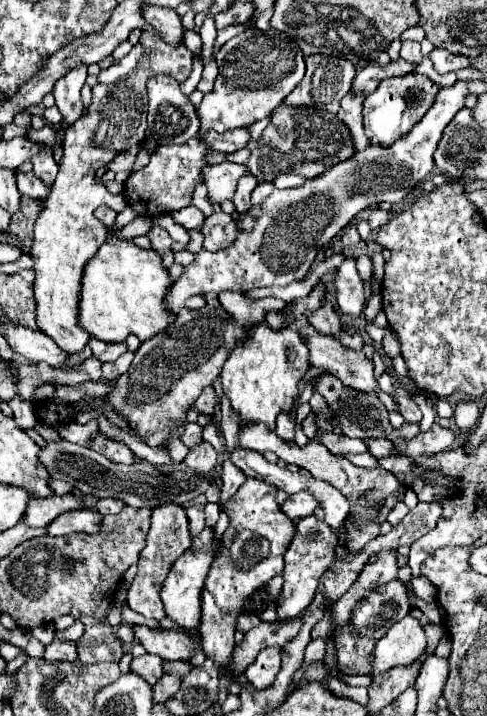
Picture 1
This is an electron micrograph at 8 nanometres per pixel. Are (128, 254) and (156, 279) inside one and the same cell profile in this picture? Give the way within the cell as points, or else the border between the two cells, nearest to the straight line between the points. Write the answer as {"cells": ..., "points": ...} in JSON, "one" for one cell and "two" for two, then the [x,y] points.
{"cells":"one","points":[[140,272]]}

